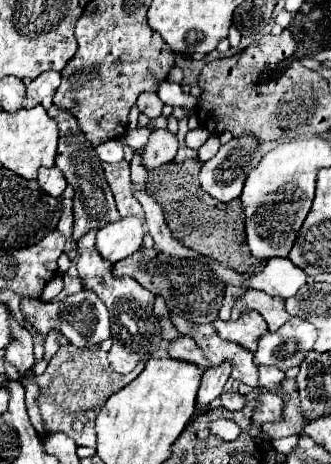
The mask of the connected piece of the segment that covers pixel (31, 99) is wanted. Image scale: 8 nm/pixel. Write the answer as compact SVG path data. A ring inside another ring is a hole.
M60 72L40 74L38 80L32 80L26 86L26 100L22 106L30 109L42 104L48 110L52 106L52 98L54 98L54 92L58 86L60 86Z

